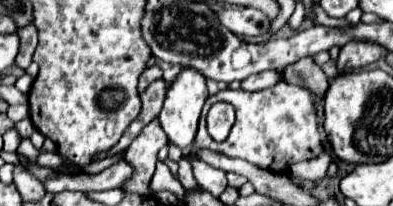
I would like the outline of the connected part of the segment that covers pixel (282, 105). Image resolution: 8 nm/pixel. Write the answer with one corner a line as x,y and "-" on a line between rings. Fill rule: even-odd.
286,81
276,83
274,87
262,91
244,91
244,89
222,89
216,95
210,95
200,117
198,135
194,147
208,147
220,151
228,157
246,159
260,169
274,173
288,173
290,165
300,161
310,161
324,151
324,141
318,127
318,115
314,105
314,95
310,89
300,85
288,85
-
216,101
228,101
236,109
236,123
224,141
214,141
206,129
206,113

